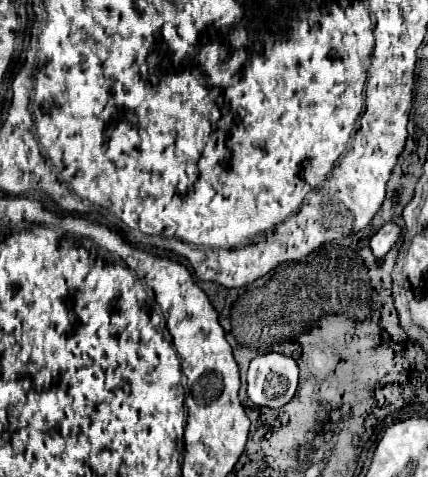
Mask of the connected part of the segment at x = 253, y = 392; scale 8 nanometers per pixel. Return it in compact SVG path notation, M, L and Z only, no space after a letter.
M282 353L258 355L248 369L248 397L254 405L280 409L298 391L298 365Z

